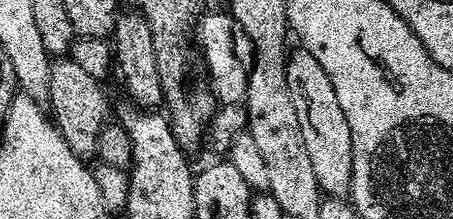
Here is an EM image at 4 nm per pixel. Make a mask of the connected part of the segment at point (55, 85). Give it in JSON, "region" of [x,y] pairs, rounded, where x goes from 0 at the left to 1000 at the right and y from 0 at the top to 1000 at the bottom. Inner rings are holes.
{"region":[[[130,265],[113,297],[108,338],[108,429],[102,461],[113,475],[108,530],[143,648],[152,648],[152,685],[170,703],[177,731],[192,740],[208,717],[214,667],[214,612],[223,612],[230,566],[238,562],[236,438],[227,425],[230,388],[205,338],[179,320],[170,283],[155,265]]]}

